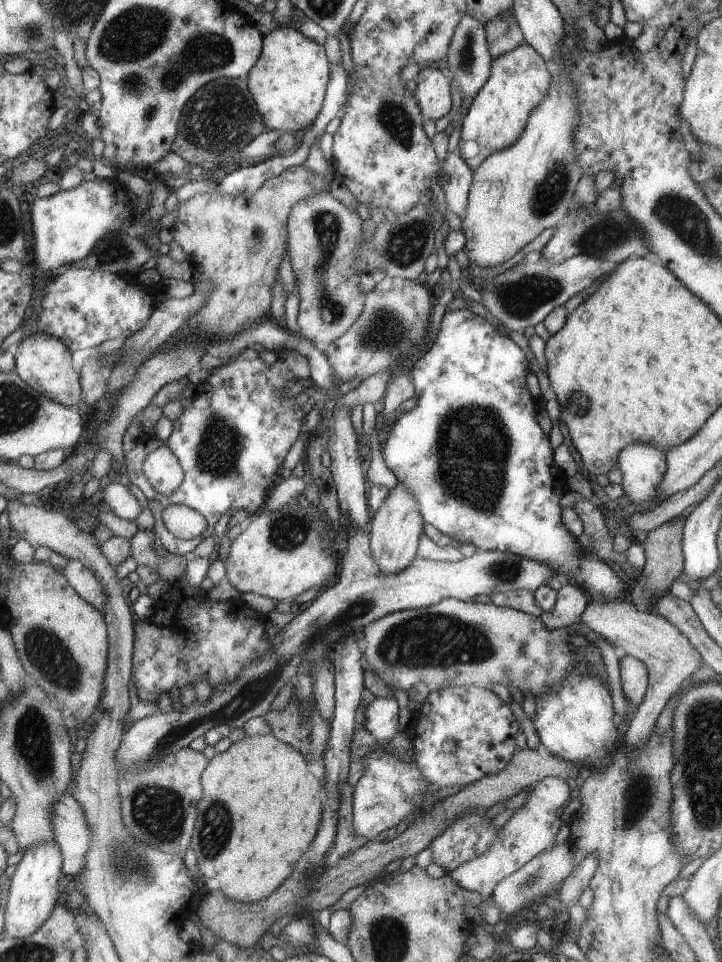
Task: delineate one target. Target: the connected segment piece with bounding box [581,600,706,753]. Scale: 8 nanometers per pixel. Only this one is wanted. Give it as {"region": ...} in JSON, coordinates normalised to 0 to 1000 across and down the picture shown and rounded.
{"region":[[[867,624],[848,626],[817,625],[813,627],[813,631],[805,640],[805,644],[806,647],[814,648],[814,651],[825,659],[835,659],[839,663],[843,663],[852,672],[861,672],[867,681],[878,682],[878,684],[888,686],[898,695],[899,710],[893,727],[880,738],[877,747],[863,757],[860,769],[873,783],[875,783],[877,780],[886,780],[886,775],[904,763],[909,747],[917,742],[922,730],[928,728],[928,725],[932,721],[939,719],[939,715],[945,713],[947,707],[953,707],[967,694],[978,692],[978,690],[974,688],[974,684],[967,676],[964,676],[964,673],[953,665],[953,663],[950,663],[950,661],[947,661],[947,658],[939,652],[935,652],[924,642],[909,637],[902,637],[900,635],[888,634],[878,630],[878,628],[867,626]]]}

